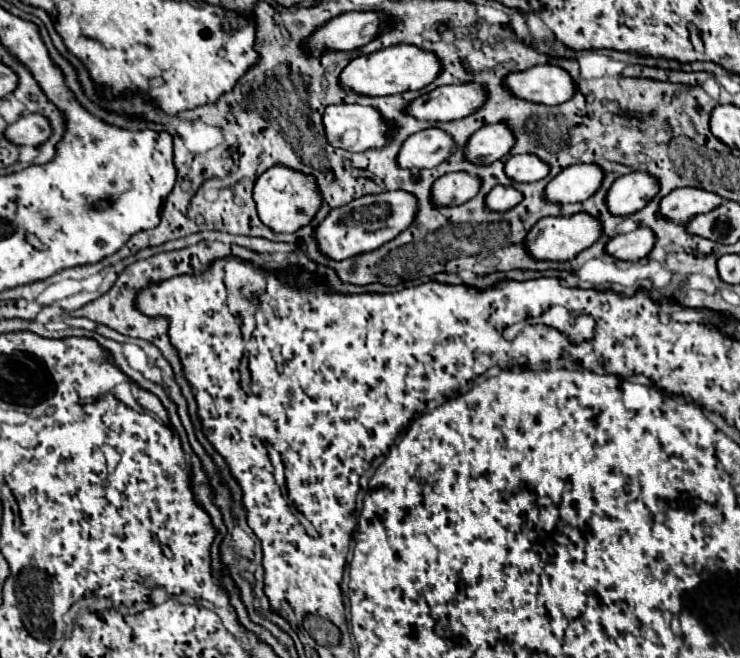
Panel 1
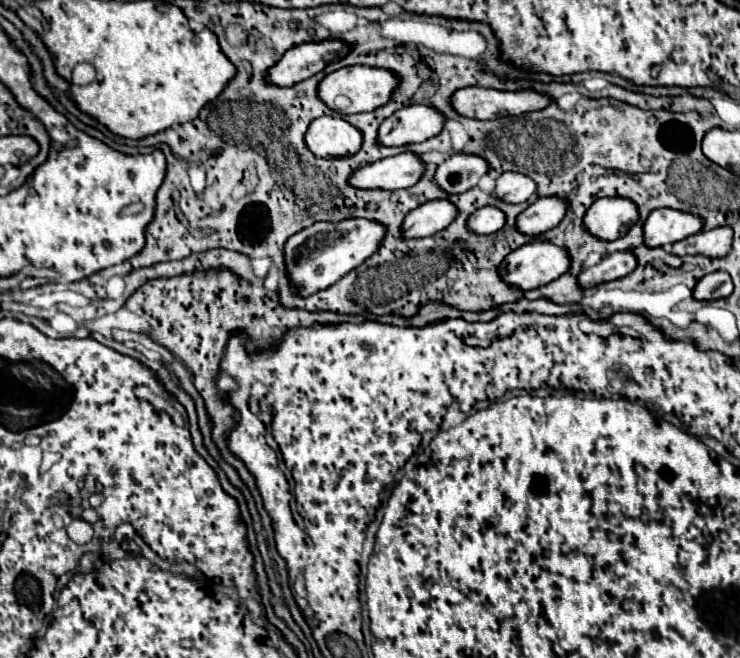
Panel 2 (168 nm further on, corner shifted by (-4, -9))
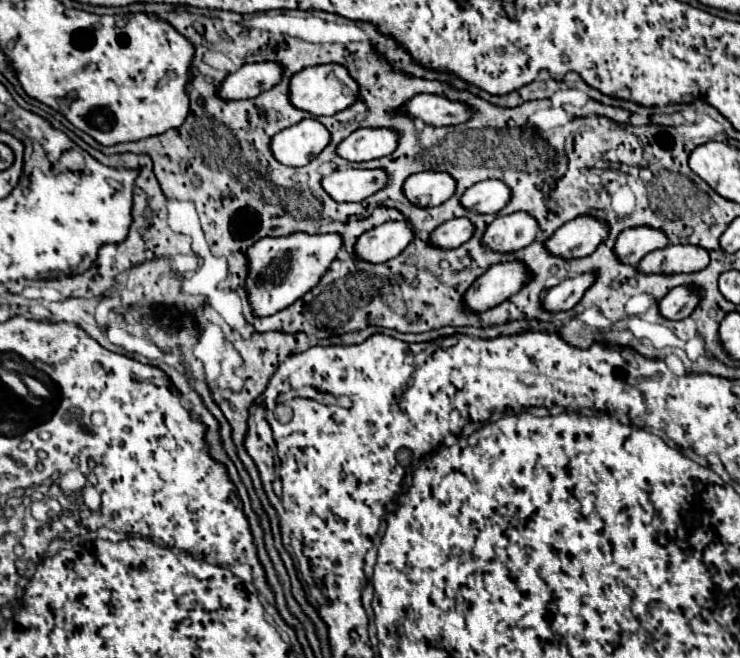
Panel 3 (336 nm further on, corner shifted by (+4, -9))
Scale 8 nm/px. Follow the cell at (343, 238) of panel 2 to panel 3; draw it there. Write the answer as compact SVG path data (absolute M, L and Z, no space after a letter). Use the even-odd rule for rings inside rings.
M296 231L286 237L266 237L254 243L248 251L250 273L246 279L254 315L274 315L312 291L336 261L340 247L342 237L338 233L312 235L304 231Z

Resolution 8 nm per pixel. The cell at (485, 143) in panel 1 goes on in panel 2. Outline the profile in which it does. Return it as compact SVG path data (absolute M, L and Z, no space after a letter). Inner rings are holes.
M450 155L434 173L434 181L448 195L472 189L482 175L488 173L488 163L478 155Z

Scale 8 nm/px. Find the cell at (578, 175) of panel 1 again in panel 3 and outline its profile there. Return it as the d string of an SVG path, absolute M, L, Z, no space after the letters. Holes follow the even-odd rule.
M516 211L504 217L496 217L484 233L484 243L500 253L518 251L530 245L536 239L538 231L538 221L530 213Z

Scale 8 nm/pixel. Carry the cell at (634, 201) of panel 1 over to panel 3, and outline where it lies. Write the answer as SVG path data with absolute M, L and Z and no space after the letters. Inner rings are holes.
M580 215L564 223L548 241L546 249L564 259L590 255L610 233L610 225L594 215Z

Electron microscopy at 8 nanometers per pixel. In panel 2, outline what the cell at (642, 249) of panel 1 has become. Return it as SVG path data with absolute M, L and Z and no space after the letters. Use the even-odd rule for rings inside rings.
M630 251L610 253L600 263L578 275L578 287L590 289L600 283L626 277L630 271L634 271L634 267L636 267L636 257Z

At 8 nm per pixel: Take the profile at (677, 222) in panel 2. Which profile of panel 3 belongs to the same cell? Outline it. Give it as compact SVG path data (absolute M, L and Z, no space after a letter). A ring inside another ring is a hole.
M640 225L640 227L630 227L622 231L616 239L614 253L622 263L634 263L638 265L650 251L668 247L670 239L662 229Z

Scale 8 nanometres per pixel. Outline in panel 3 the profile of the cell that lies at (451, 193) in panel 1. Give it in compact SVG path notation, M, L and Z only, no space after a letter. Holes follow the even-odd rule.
M406 219L388 221L384 225L374 227L366 235L358 237L356 251L360 259L370 263L384 263L396 255L400 255L408 243L414 239L414 225Z

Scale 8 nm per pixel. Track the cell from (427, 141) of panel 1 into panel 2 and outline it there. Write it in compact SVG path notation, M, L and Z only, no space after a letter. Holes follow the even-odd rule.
M400 153L376 163L358 167L350 175L350 185L358 189L408 189L424 173L424 163L414 153Z

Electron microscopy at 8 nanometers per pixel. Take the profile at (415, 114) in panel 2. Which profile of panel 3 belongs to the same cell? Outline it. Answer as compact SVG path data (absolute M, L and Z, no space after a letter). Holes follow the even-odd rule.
M366 127L354 131L338 145L338 155L348 161L370 161L390 155L400 141L400 131L388 127Z

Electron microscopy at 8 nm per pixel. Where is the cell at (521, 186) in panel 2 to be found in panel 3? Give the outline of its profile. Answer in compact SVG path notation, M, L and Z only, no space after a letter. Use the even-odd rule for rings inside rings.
M486 179L462 195L462 205L478 213L498 213L512 199L512 189L500 179Z

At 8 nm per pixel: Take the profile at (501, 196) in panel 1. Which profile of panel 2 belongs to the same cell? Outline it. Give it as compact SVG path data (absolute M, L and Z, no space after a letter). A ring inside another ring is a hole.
M482 207L470 215L466 221L468 231L476 235L490 235L496 233L504 225L504 213L496 207Z

